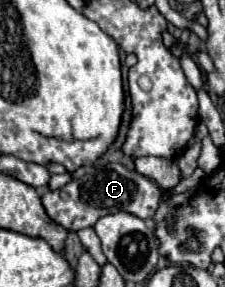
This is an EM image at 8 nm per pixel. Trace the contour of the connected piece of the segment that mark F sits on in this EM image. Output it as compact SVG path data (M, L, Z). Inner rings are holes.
M109 163L101 169L89 169L81 179L73 179L61 189L47 189L41 201L47 215L55 223L65 227L67 231L81 231L85 227L93 227L99 217L117 211L127 211L131 215L137 215L139 219L149 219L155 215L161 195L161 189L147 177L139 175L137 171L129 171L119 163Z

